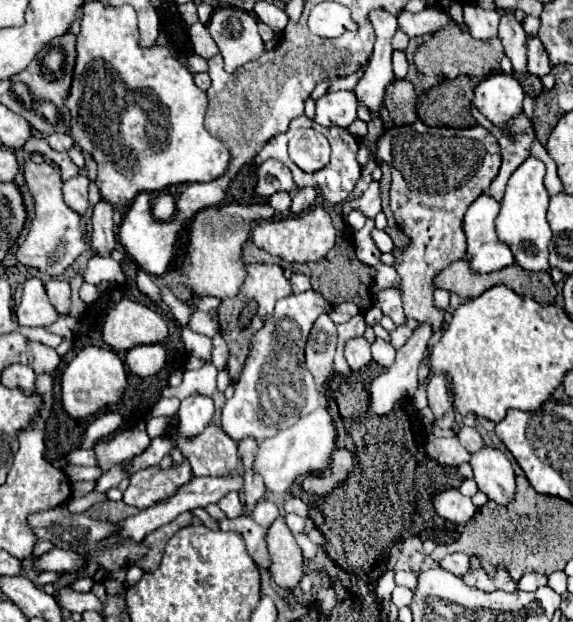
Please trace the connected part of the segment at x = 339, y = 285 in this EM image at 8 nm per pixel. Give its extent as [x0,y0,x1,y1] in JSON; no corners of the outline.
[242,240,376,314]

